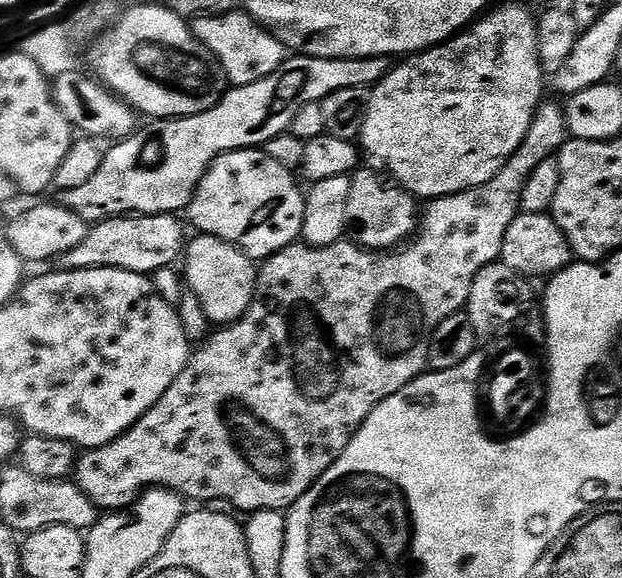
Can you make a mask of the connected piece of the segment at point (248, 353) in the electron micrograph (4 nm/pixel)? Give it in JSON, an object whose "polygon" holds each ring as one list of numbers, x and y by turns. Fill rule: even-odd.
{"polygon":[[550,99,544,100,535,110,535,118,521,147,509,158,505,167,501,167,501,171,497,171,497,175,493,175,493,179,489,179,489,183,481,187,466,189,448,197,434,198,428,204,431,206,428,207,427,214,424,217,422,214,421,228,417,236,406,247,398,251,372,251,363,248,362,245,356,245,350,239,344,239,329,247,313,247,306,243,287,245,280,253,274,253,272,257,266,258,258,270,255,297,251,300,247,313,234,324,216,328,207,340,192,352,185,371,177,375,169,391,161,395,158,403,133,428,128,429,107,445,86,450,75,462,73,474,75,484,81,487,81,491,85,491,85,495,89,495,89,499,93,499,93,503,100,511,130,509,139,500,145,487,172,489,180,497,184,499,192,497,198,503,213,499,228,500,239,511,243,509,247,509,246,511,290,510,291,506,299,502,301,495,305,495,305,491,312,489,317,479,321,479,321,475,325,475,325,471,333,467,335,460,343,454,345,447,349,447,353,435,363,426,365,419,375,408,385,399,389,399,389,395,397,395,397,391,413,383,416,377,425,372,428,368,427,356,433,331,437,331,437,327,441,327,441,323,449,319,449,315,466,310,475,276,486,265,496,264,500,260,505,243,505,231,509,231,509,223,513,223,513,219,521,212,519,208,521,191,525,191,525,183,529,175,533,175,535,168,540,163,545,163,545,159,555,157,568,140,567,115,564,106,554,105]]}

